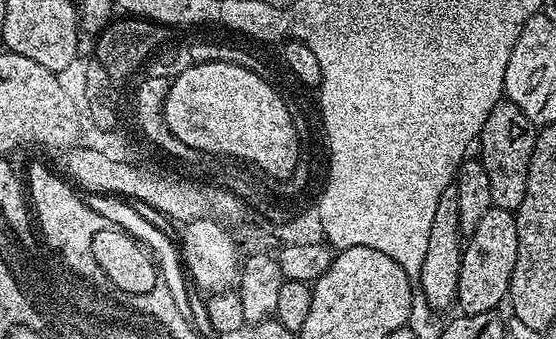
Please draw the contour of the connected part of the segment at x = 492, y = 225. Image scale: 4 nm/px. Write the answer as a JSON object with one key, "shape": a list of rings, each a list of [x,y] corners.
{"shape":[[[489,208],[479,226],[464,241],[459,266],[459,286],[456,307],[464,315],[474,316],[500,309],[506,303],[511,282],[511,270],[515,270],[515,254],[519,254],[519,230],[514,213],[502,208]]]}

